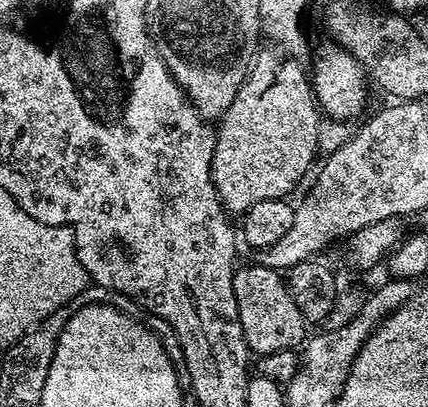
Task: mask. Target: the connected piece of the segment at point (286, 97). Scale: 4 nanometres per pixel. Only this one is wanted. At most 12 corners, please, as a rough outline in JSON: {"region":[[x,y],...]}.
{"region":[[256,52],[216,128],[237,217],[285,199],[319,155],[310,76]]}

